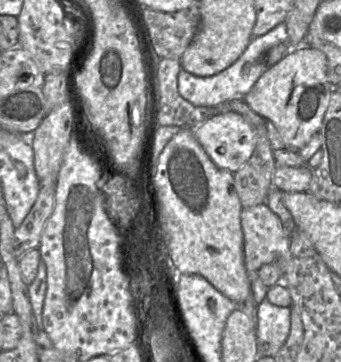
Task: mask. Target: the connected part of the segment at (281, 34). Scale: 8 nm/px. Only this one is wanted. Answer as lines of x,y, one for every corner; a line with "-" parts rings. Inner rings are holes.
282,22
266,34
252,38
242,55
231,66
218,74
198,77
181,68
178,74
178,92
181,97
194,106
223,110
223,105
228,101
244,98
259,77
269,68
264,61
266,52
277,44
288,43
288,40
286,23

